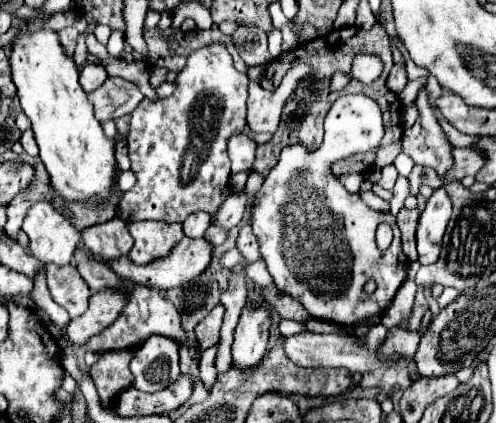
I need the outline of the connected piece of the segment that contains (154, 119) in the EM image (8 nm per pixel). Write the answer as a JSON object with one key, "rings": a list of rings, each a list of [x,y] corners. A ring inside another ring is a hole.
{"rings":[[[210,43],[206,47],[196,49],[178,75],[178,87],[172,97],[164,97],[158,101],[144,99],[140,107],[132,113],[130,121],[130,161],[132,171],[136,175],[136,185],[122,195],[116,215],[124,223],[156,219],[166,223],[182,223],[190,213],[200,209],[214,213],[216,207],[224,199],[224,189],[228,189],[230,177],[230,159],[226,155],[226,143],[232,135],[242,133],[248,125],[246,121],[246,97],[248,97],[248,77],[238,73],[232,63],[232,55],[228,53],[224,43]],[[214,105],[220,105],[220,115],[216,113]]]}

